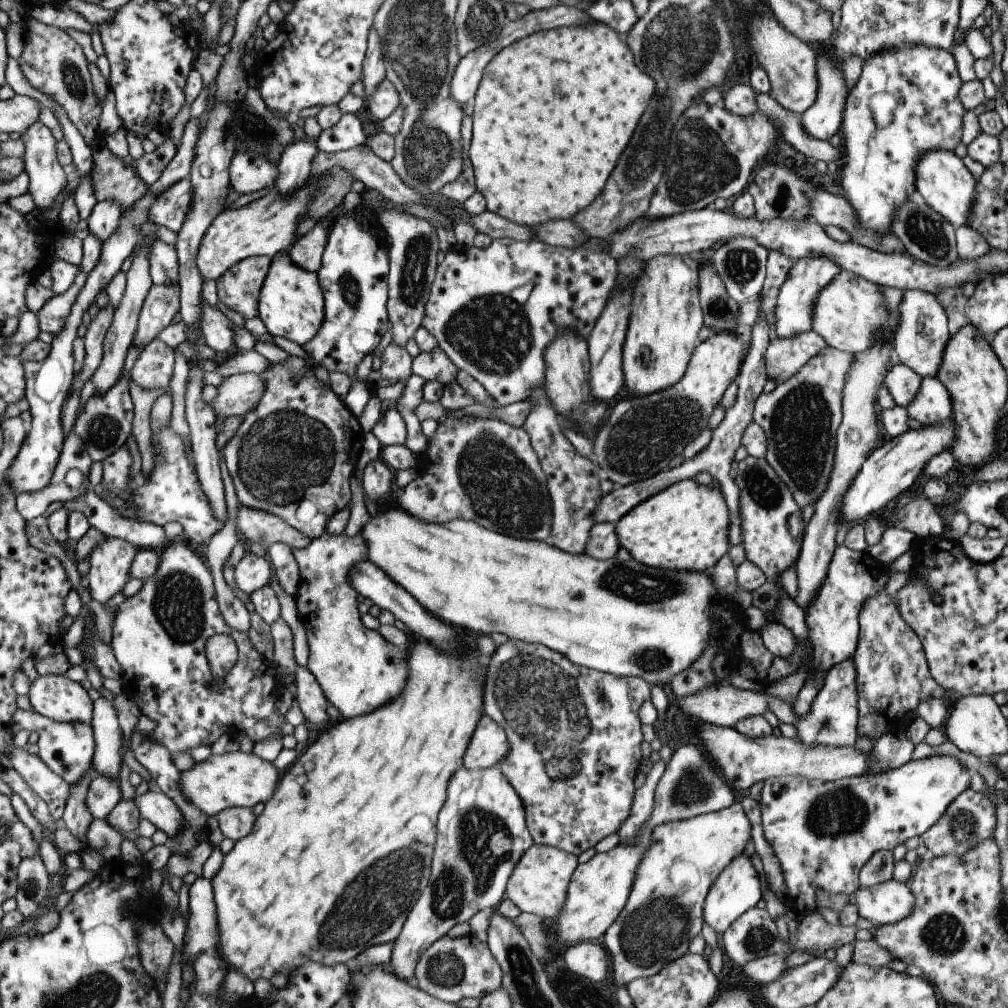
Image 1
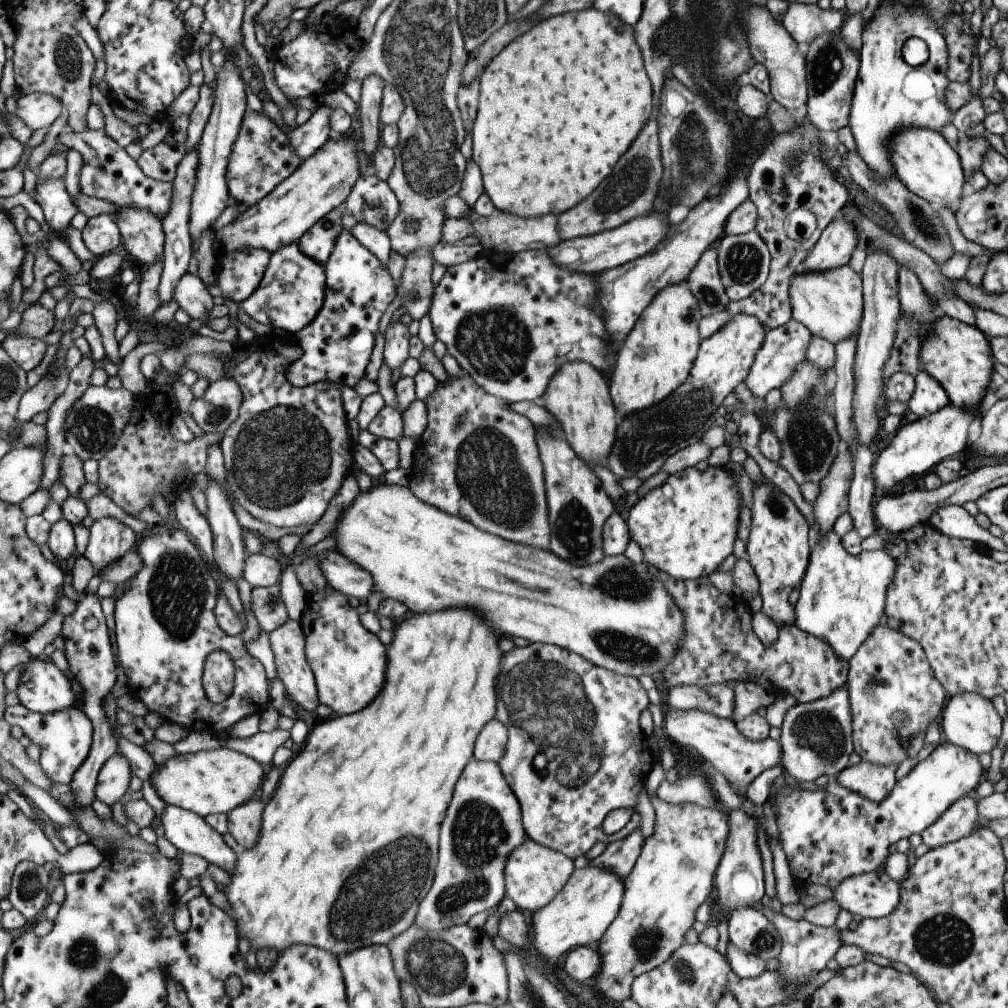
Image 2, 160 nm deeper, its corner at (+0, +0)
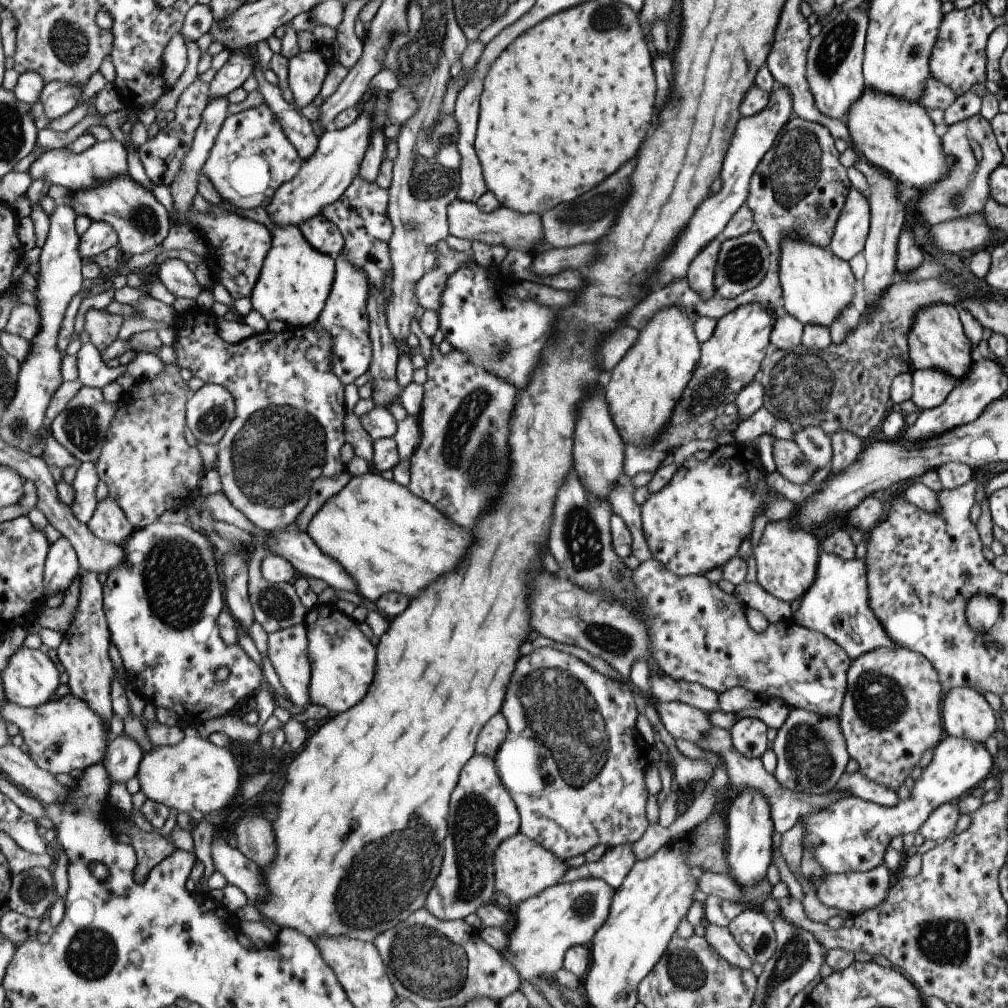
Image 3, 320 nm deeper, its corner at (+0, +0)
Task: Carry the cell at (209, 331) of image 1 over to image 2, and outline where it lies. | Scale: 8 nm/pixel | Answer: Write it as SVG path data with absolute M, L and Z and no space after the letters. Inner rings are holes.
M183 273L172 288L171 296L191 319L197 319L205 325L210 320L207 314L213 305L212 296L197 275Z

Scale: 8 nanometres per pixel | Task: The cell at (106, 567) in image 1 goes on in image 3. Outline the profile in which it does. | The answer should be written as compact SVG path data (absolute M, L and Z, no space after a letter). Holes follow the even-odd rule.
M109 496L102 501L96 501L93 514L85 525L98 539L119 546L135 529L126 519L119 505Z

